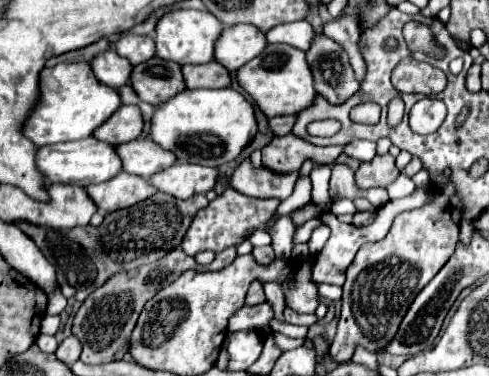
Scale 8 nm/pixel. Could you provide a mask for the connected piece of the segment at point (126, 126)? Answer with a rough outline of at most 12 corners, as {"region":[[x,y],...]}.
{"region":[[121,105],[91,137],[121,145],[143,131],[141,111]]}

